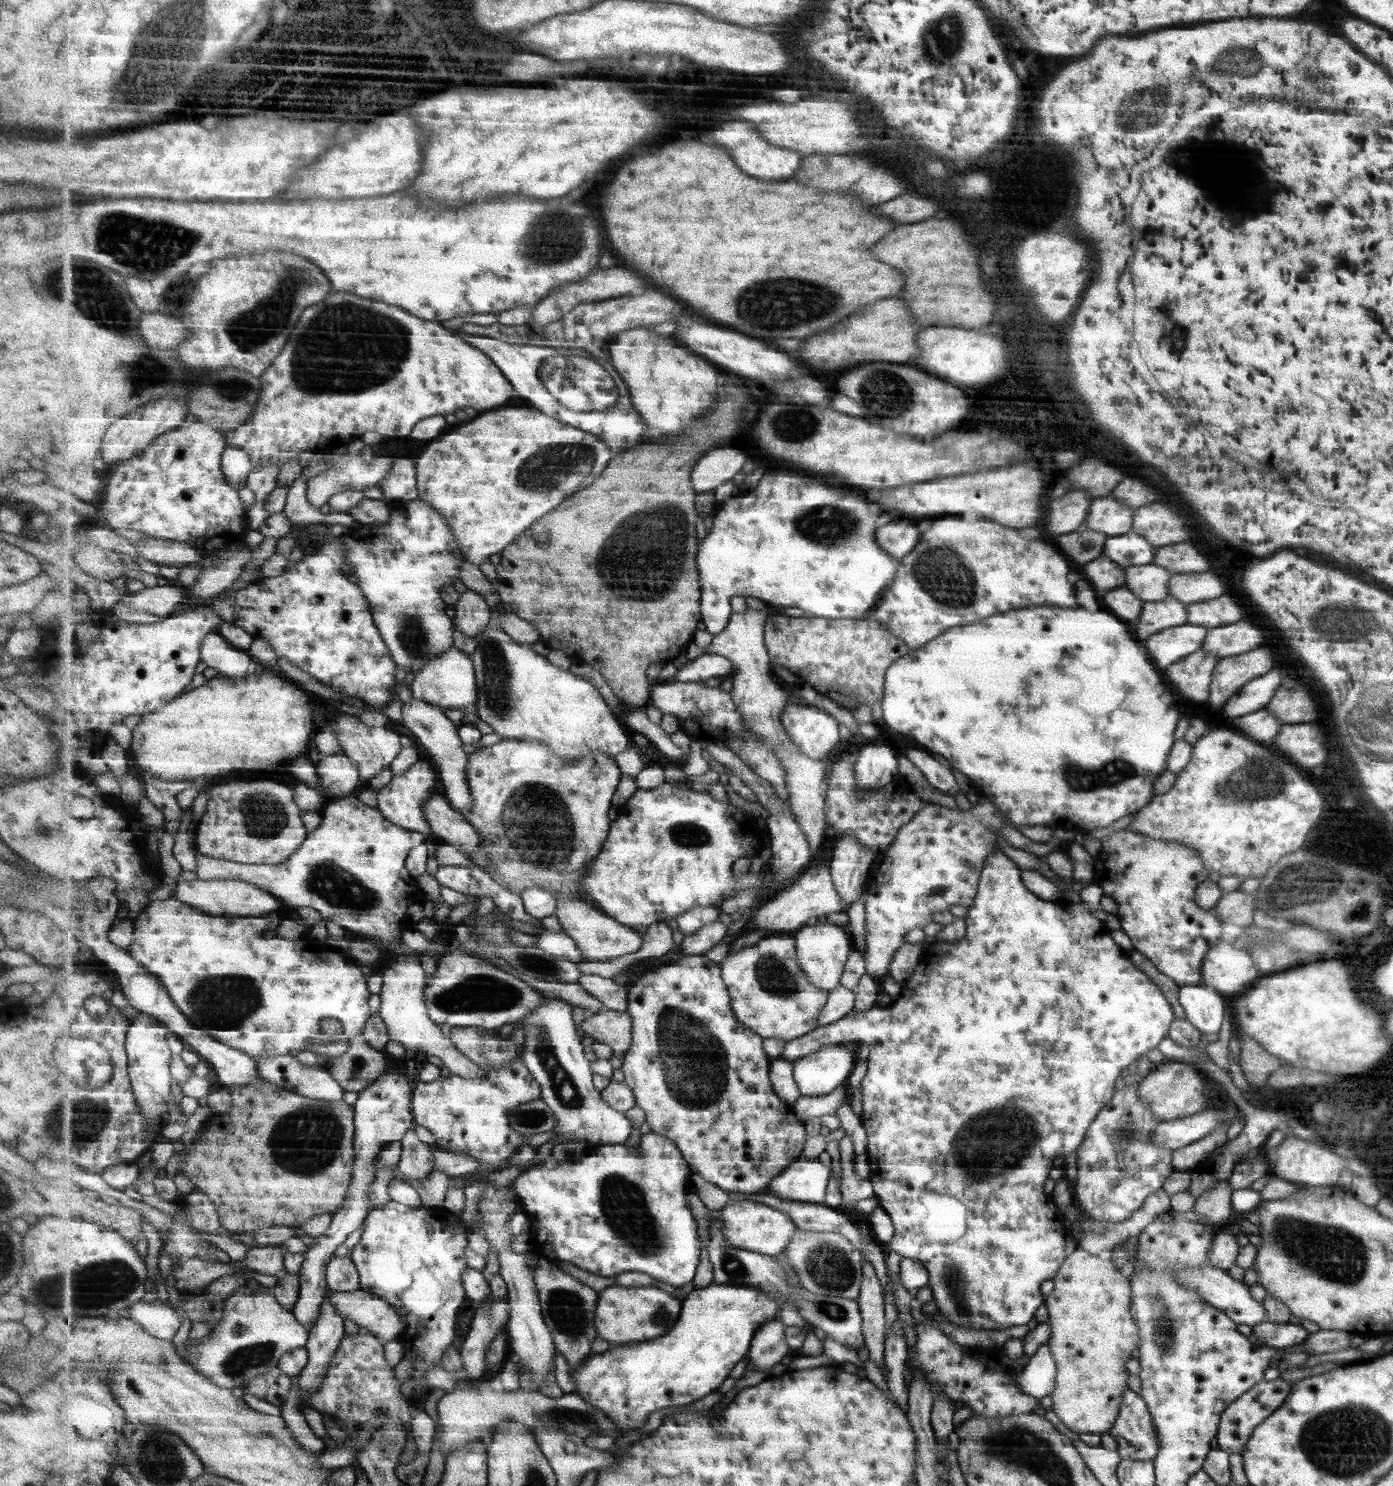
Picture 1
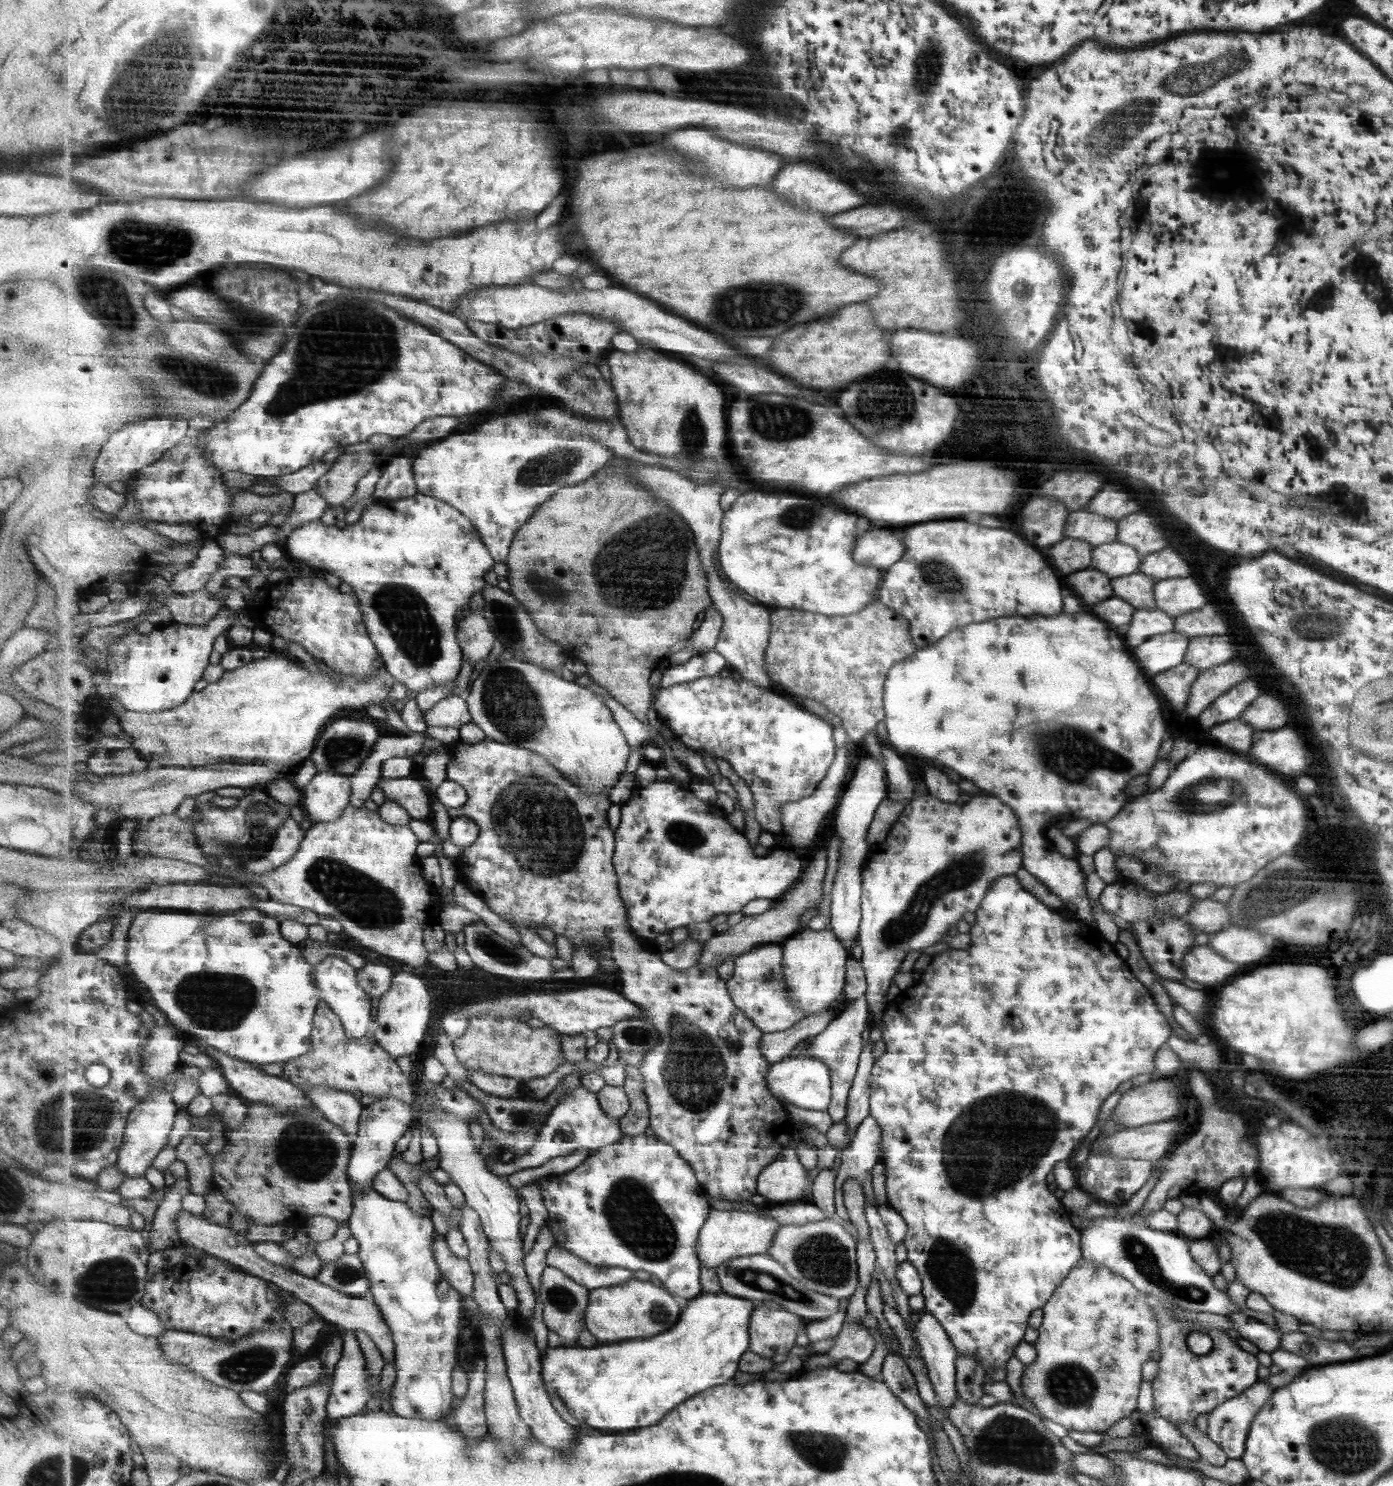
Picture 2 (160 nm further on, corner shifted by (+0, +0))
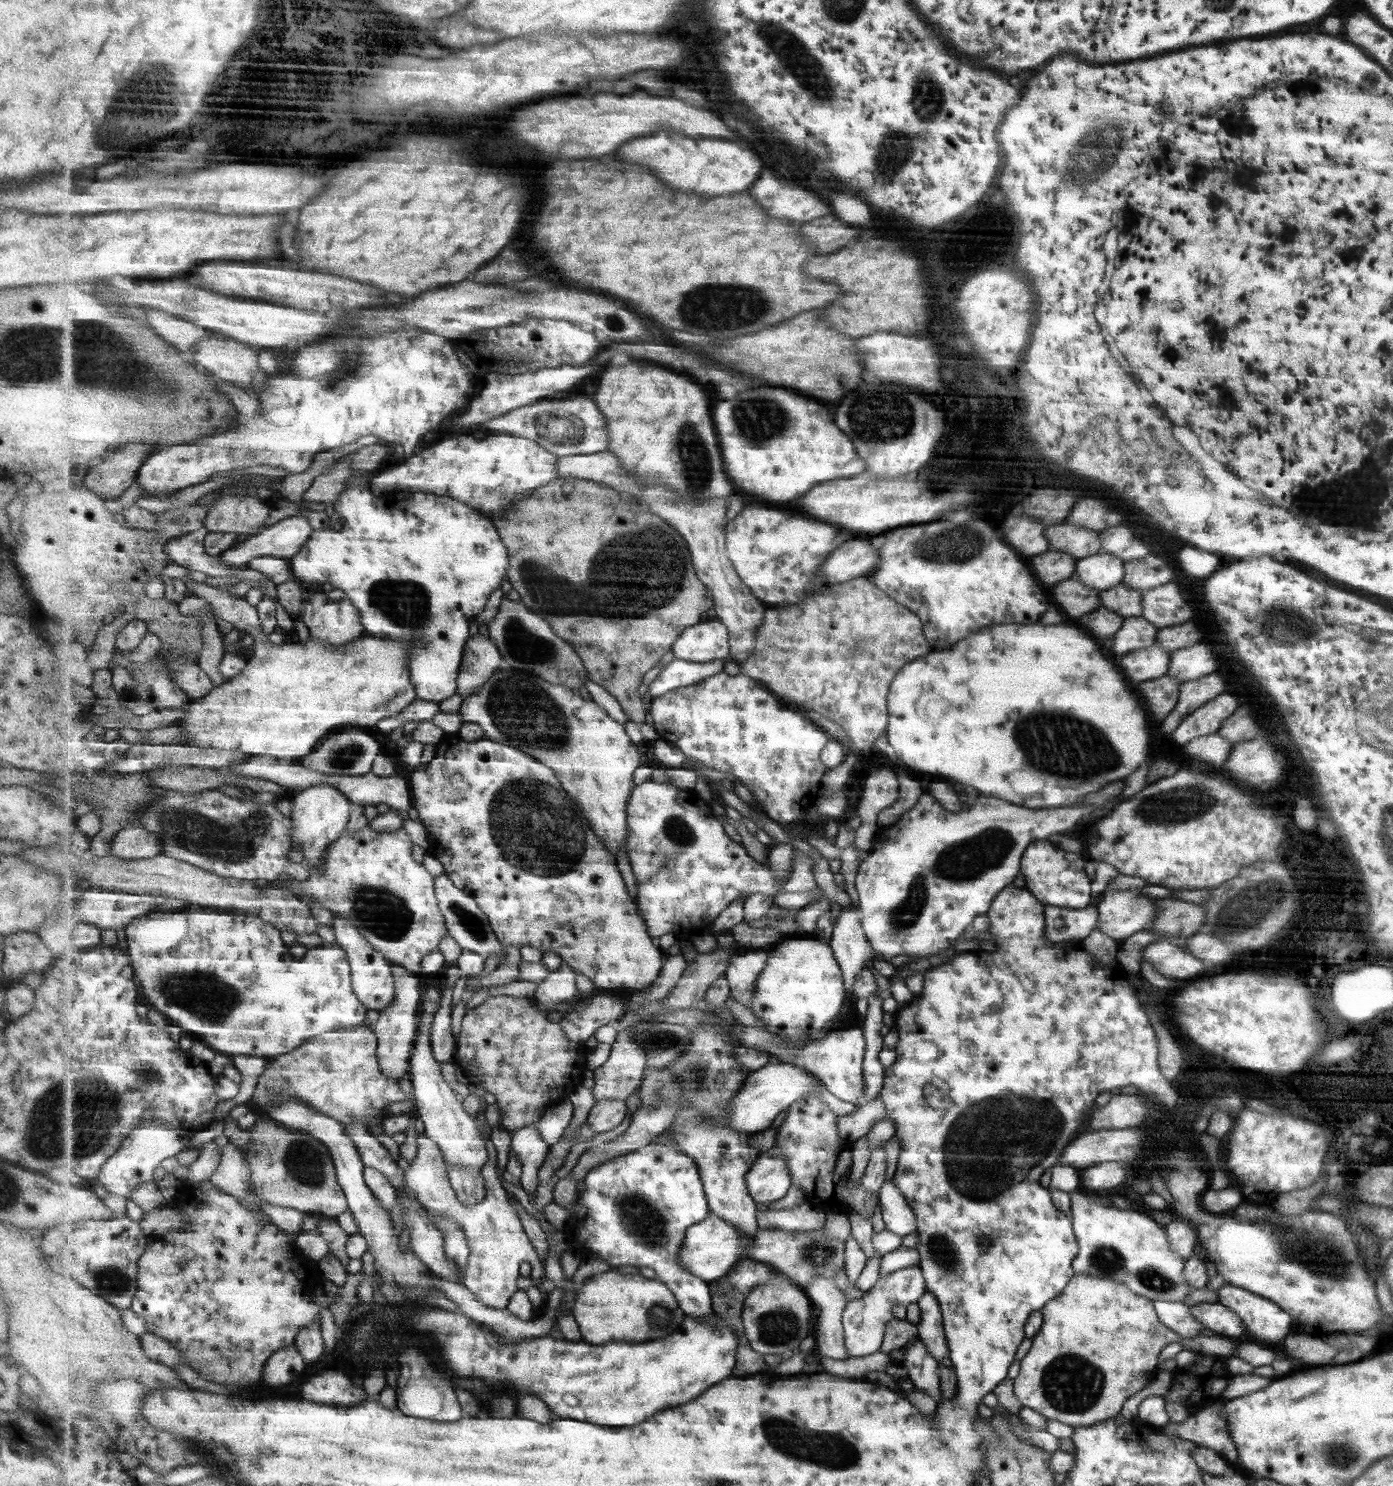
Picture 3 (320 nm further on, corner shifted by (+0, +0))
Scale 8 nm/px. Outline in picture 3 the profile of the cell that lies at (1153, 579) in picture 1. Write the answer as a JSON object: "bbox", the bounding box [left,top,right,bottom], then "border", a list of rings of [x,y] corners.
{"bbox":[1098,582,1142,619],"border":[[[1121,582],[1109,590],[1099,592],[1098,599],[1100,606],[1109,608],[1109,611],[1123,619],[1142,614],[1140,593],[1135,592]]]}

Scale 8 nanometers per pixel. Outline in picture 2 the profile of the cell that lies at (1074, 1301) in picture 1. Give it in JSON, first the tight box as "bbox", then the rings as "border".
{"bbox":[1020,1262,1160,1433],"border":[[[1085,1262],[1083,1265],[1075,1266],[1063,1279],[1062,1284],[1054,1291],[1054,1294],[1047,1299],[1047,1302],[1043,1305],[1042,1310],[1042,1323],[1036,1329],[1037,1339],[1033,1343],[1035,1349],[1035,1358],[1031,1364],[1026,1364],[1020,1376],[1020,1387],[1023,1396],[1031,1404],[1039,1410],[1039,1414],[1053,1422],[1063,1426],[1065,1430],[1076,1430],[1079,1432],[1096,1432],[1103,1433],[1109,1426],[1115,1424],[1115,1422],[1124,1422],[1128,1416],[1137,1407],[1138,1392],[1141,1382],[1141,1366],[1143,1362],[1147,1362],[1151,1358],[1151,1352],[1157,1350],[1157,1346],[1160,1345],[1160,1326],[1156,1321],[1156,1314],[1148,1303],[1149,1298],[1146,1293],[1139,1292],[1138,1289],[1125,1280],[1122,1276],[1119,1276],[1110,1271],[1110,1269],[1104,1266],[1093,1264],[1092,1262]]]}

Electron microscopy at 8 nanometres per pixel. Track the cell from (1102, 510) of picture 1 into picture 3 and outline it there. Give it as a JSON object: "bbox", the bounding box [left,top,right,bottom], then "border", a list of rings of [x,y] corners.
{"bbox":[1042,522,1102,560],"border":[[[1068,522],[1045,527],[1042,533],[1049,550],[1064,552],[1076,560],[1093,556],[1102,550],[1097,532],[1088,528],[1079,528]]]}

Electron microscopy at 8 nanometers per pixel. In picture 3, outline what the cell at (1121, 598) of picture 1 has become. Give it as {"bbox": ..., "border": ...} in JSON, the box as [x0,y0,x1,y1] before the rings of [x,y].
{"bbox":[1075,605,1123,650],"border":[[[1099,605],[1096,610],[1079,616],[1075,625],[1093,636],[1103,650],[1110,650],[1112,636],[1121,626],[1122,620],[1123,618],[1109,611],[1109,608]]]}

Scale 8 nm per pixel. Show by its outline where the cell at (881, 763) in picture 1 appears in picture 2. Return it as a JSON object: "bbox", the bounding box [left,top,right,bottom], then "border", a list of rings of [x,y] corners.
{"bbox":[830,756,887,958],"border":[[[868,756],[865,760],[859,761],[855,775],[845,787],[840,805],[834,813],[835,832],[842,839],[842,845],[839,848],[839,869],[837,869],[832,892],[832,922],[830,926],[843,943],[850,958],[853,956],[853,946],[860,942],[863,871],[869,854],[867,827],[876,806],[885,796],[887,796],[887,787],[885,787],[883,764],[879,764]]]}

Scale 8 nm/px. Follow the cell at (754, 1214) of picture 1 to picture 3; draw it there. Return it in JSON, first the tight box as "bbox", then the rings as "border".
{"bbox":[678,1211,754,1283],"border":[[[711,1211],[705,1220],[687,1229],[685,1240],[678,1252],[678,1261],[685,1270],[710,1283],[721,1278],[743,1255],[749,1254],[753,1246],[754,1240],[742,1236],[732,1224]]]}

